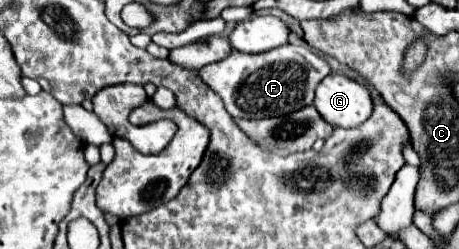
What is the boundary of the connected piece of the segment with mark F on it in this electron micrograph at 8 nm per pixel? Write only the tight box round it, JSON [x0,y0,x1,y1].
[198,45,330,119]

